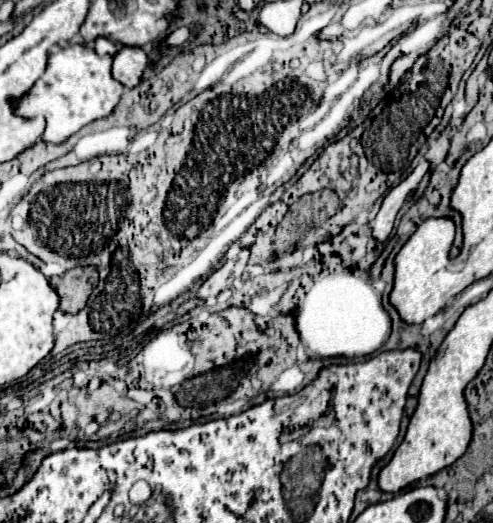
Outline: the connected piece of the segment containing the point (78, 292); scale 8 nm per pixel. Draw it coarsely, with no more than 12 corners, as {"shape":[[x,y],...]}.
{"shape":[[78,266],[50,282],[60,310],[76,314],[98,282],[96,266]]}

